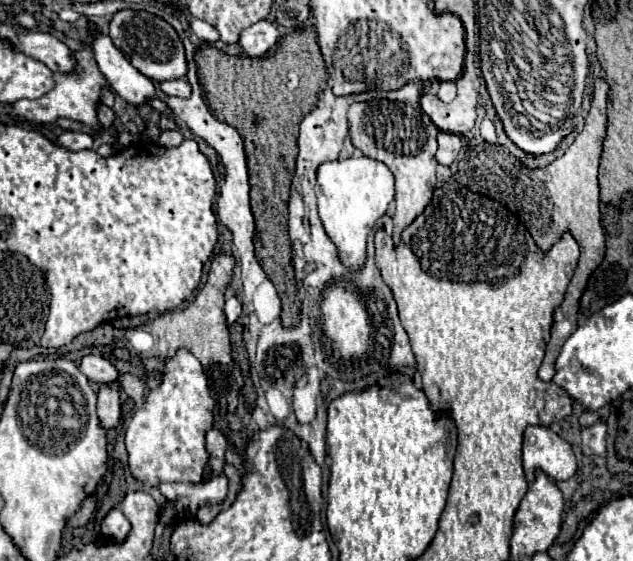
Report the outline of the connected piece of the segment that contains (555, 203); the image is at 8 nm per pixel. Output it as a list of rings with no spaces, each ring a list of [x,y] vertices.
[[[602,77],[594,79],[594,93],[590,111],[586,115],[584,127],[574,137],[574,143],[560,159],[554,159],[546,167],[534,167],[528,163],[526,153],[518,149],[514,143],[480,143],[472,147],[464,159],[458,163],[458,181],[470,191],[480,191],[500,203],[504,203],[516,217],[528,225],[534,241],[540,249],[550,249],[560,239],[560,233],[572,231],[580,247],[580,259],[572,281],[566,289],[564,301],[552,315],[552,335],[546,345],[546,357],[538,371],[542,381],[552,379],[552,365],[556,361],[556,353],[560,353],[560,345],[576,331],[578,327],[578,301],[582,297],[584,285],[590,273],[600,265],[604,257],[604,231],[600,223],[600,199],[598,199],[598,161],[602,153],[602,141],[606,137],[606,101],[608,101],[608,83]]]

